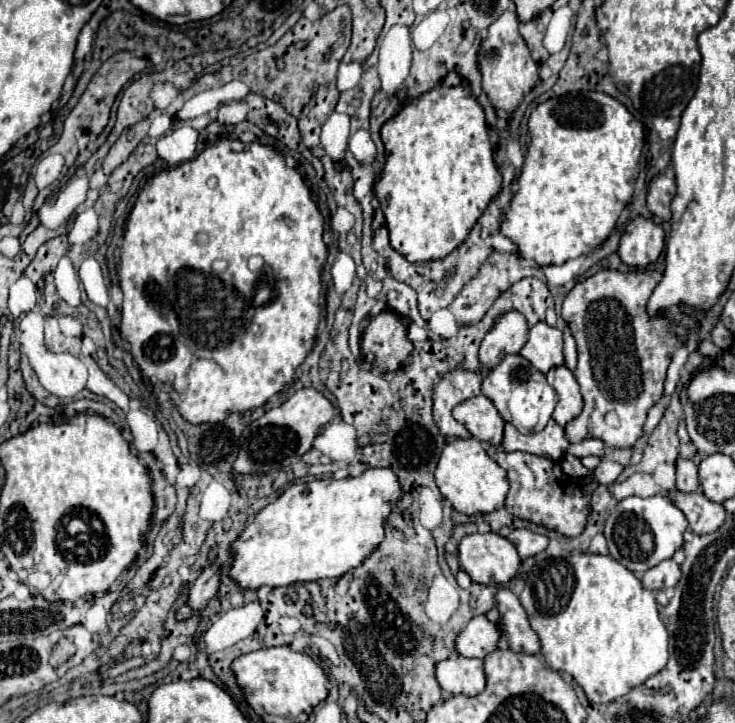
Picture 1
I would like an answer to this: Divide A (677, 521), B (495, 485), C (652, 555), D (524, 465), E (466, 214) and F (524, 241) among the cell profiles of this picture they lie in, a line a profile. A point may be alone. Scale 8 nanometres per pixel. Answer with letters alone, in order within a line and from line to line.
A C
B
D
E
F

